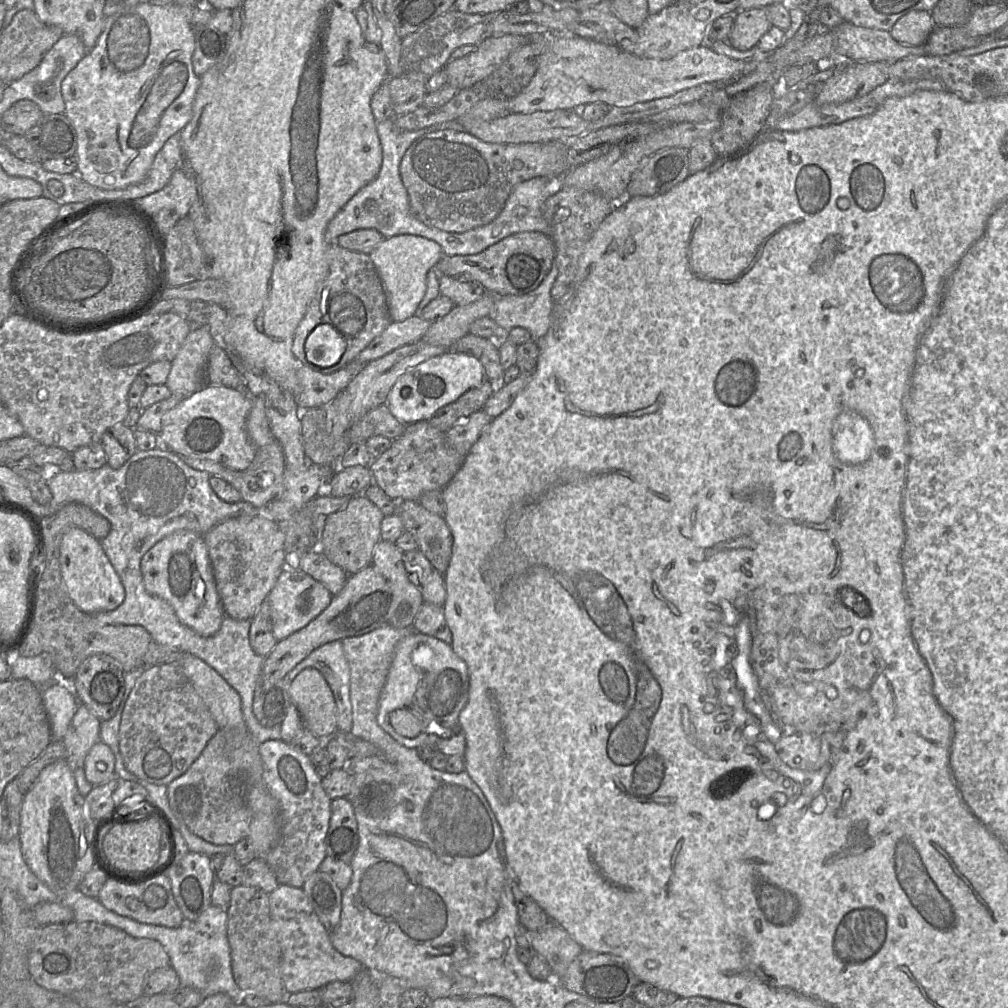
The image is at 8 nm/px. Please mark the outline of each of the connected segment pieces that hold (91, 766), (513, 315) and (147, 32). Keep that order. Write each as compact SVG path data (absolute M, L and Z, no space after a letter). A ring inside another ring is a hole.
M101 740L86 755L84 773L86 780L93 786L105 784L115 777L115 756Z
M553 262L549 273L534 291L520 296L498 296L488 317L504 332L522 327L530 332L534 342L541 340L551 325L554 305L551 289L557 276L558 268Z
M149 1L125 8L111 16L104 16L104 28L95 46L63 80L61 92L65 102L64 114L71 121L77 134L77 174L85 182L103 190L124 189L142 182L146 178L155 156L166 141L175 133L180 132L191 120L195 95L201 83L200 77L196 75L192 65L192 56L195 50L195 34L191 25L193 10L193 6L180 6L176 3L157 6Z

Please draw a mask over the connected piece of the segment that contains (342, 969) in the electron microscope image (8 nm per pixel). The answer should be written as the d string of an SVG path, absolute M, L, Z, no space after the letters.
M280 884L269 893L272 927L282 951L281 977L288 993L320 989L335 981L350 982L364 969L354 958L339 953L302 888Z

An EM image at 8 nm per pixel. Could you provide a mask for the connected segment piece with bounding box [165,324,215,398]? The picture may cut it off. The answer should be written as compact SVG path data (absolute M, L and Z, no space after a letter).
M207 324L190 331L165 383L172 394L187 398L206 384L206 364L214 345Z

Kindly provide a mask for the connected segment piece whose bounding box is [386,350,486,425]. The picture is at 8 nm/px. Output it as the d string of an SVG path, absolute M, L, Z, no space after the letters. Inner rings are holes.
M448 350L400 376L387 396L386 405L392 415L404 425L429 420L439 409L479 386L485 379L484 368L479 358Z

